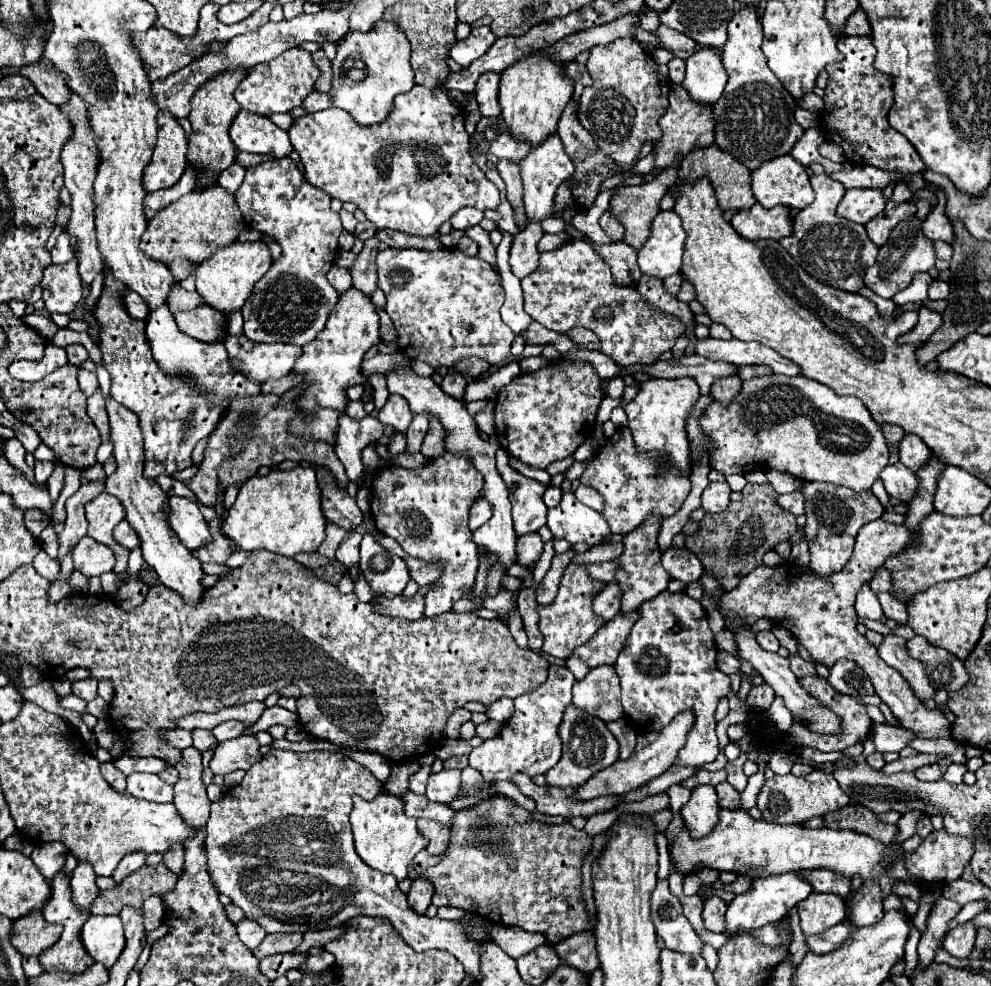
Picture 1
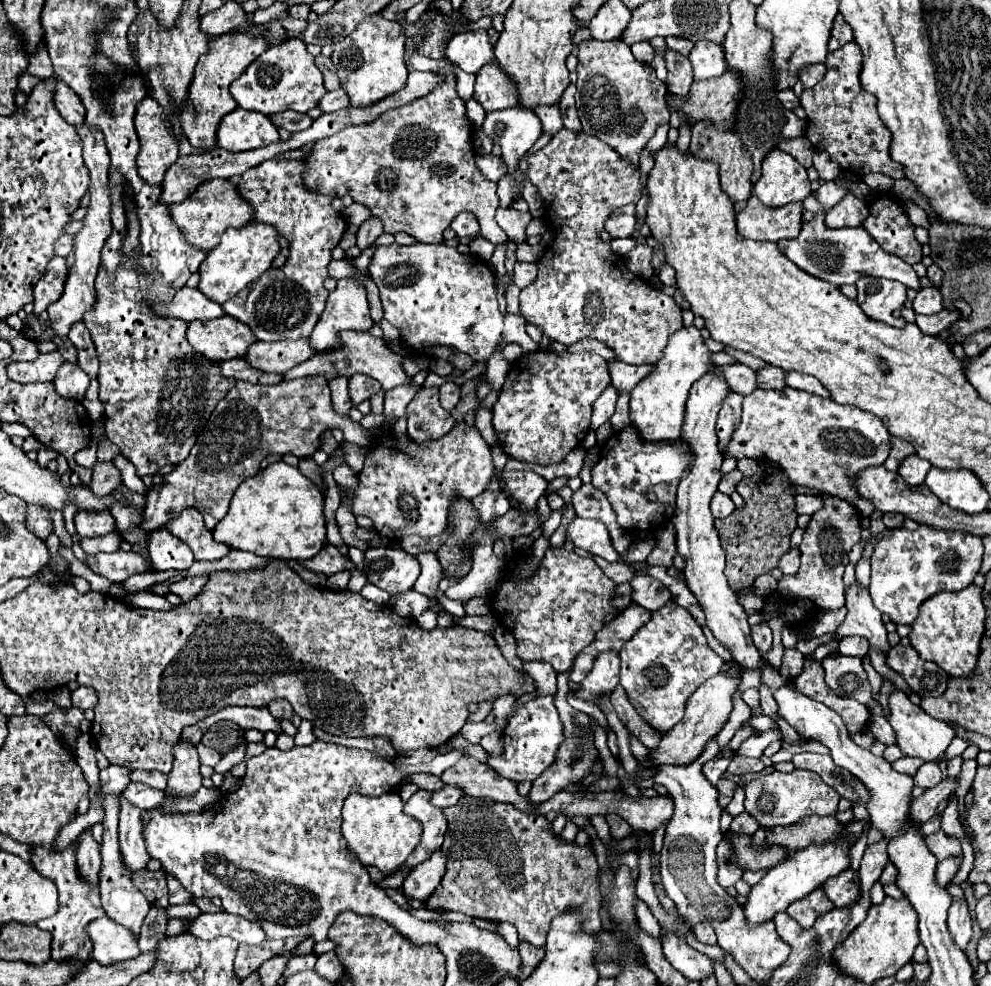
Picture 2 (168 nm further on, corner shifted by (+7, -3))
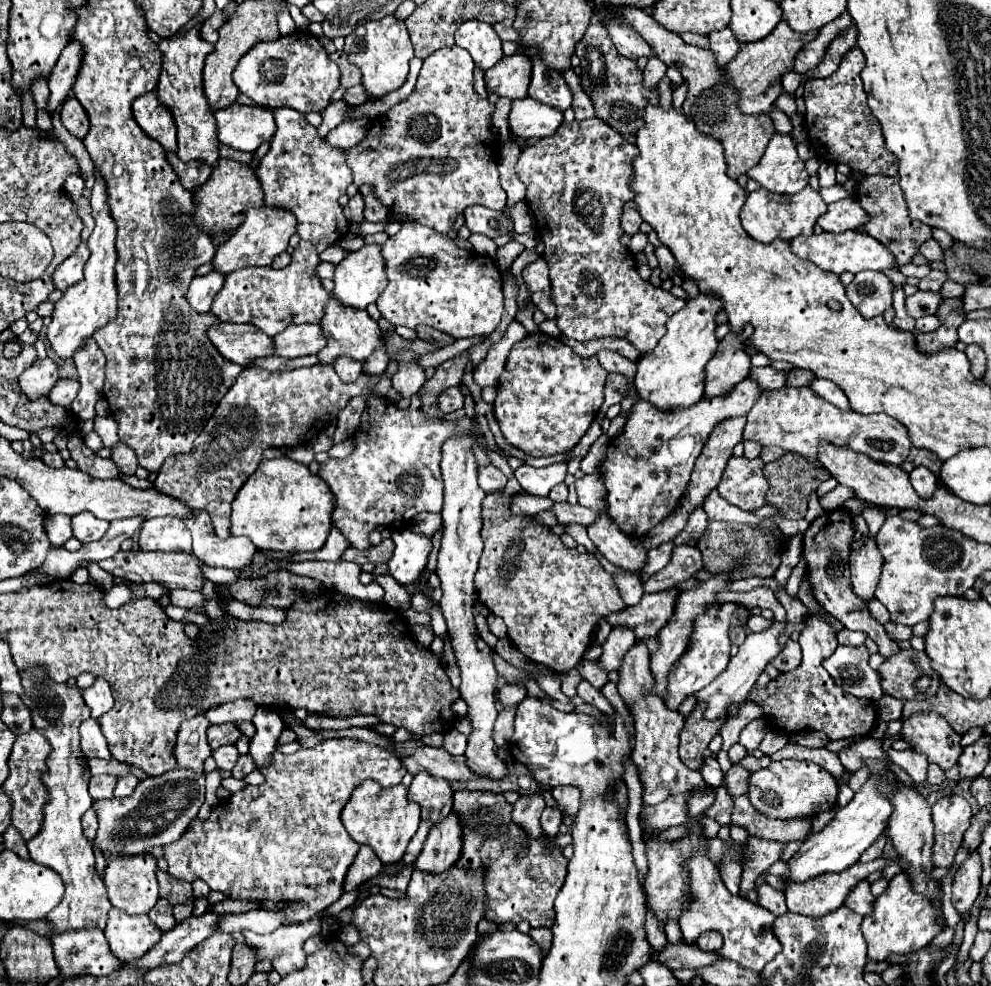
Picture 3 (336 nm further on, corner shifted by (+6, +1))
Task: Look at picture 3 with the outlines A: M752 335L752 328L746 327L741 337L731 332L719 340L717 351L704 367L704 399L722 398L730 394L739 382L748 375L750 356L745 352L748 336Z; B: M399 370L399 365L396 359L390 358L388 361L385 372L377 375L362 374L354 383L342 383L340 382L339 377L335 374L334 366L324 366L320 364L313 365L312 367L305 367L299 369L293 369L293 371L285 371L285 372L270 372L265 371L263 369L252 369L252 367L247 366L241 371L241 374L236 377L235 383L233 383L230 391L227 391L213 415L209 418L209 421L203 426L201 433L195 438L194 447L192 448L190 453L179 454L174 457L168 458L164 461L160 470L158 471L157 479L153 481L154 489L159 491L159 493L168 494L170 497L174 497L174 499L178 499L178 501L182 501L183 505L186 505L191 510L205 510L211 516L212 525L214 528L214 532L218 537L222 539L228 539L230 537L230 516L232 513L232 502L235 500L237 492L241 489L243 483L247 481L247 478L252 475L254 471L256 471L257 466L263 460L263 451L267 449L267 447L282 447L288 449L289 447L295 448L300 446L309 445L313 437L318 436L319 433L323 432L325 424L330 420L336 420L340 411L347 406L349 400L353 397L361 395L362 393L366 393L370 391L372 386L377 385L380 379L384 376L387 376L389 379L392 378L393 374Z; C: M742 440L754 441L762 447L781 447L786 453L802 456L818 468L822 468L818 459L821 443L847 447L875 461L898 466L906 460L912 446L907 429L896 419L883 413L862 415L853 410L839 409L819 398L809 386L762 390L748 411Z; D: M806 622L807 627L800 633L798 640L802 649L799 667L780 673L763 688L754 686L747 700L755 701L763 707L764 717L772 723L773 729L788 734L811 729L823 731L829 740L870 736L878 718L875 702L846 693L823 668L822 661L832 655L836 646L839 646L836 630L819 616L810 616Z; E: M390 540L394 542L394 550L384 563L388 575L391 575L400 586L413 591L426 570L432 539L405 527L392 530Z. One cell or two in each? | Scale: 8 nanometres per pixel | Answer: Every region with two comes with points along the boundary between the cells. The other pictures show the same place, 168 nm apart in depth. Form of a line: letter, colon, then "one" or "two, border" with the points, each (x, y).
A: one
B: one
C: one
D: one
E: one

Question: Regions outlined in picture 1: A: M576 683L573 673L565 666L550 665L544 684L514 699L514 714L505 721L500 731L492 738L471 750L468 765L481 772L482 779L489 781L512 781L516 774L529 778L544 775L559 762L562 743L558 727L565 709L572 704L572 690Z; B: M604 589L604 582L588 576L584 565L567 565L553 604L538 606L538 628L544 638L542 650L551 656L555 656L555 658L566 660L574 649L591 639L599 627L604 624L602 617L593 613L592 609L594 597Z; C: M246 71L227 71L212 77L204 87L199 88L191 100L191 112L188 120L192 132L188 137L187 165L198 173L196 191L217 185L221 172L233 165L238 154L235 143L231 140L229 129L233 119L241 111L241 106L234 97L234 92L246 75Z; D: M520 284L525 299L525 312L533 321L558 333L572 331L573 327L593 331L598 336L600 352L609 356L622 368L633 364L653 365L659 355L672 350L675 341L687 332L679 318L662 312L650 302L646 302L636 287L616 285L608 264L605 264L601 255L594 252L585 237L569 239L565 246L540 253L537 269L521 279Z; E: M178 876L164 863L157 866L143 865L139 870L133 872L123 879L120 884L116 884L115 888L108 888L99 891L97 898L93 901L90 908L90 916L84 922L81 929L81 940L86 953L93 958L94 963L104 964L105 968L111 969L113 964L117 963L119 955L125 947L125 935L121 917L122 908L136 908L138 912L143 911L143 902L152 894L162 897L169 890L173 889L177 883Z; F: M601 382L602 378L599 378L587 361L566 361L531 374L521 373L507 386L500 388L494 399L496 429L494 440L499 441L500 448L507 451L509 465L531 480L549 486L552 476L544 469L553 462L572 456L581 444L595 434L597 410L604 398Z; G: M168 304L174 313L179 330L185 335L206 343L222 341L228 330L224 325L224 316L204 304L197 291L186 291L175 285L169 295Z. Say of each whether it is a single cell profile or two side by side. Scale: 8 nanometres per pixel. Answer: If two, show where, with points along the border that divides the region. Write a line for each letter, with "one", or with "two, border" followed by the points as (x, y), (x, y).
A: one
B: one
C: one
D: one
E: two, border (90, 914), (104, 914), (118, 915)
F: two, border (509, 457), (512, 455), (527, 465), (543, 469)
G: two, border (203, 303), (188, 310), (179, 310), (175, 314)

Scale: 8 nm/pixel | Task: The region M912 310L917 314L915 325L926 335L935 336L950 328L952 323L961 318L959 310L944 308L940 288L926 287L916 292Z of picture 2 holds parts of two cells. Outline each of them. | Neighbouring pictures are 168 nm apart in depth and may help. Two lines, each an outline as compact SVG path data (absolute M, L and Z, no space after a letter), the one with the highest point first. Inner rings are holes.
M926 287L919 289L916 292L914 301L912 303L912 310L916 314L934 315L939 311L943 311L943 295L940 288Z
M943 309L934 315L916 315L915 325L920 328L920 331L926 335L935 336L942 330L950 328L952 323L961 318L961 312L959 310Z

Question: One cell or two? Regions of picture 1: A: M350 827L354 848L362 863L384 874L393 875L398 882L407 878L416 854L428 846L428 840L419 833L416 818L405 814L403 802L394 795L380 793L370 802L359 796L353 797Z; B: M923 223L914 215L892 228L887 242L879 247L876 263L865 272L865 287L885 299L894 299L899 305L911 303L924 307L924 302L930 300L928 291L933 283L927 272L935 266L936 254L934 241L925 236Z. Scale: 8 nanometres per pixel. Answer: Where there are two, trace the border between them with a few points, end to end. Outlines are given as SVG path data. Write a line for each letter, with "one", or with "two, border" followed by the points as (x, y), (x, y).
A: one
B: two, border (926, 272), (918, 272), (912, 278), (912, 281), (901, 289), (894, 298)

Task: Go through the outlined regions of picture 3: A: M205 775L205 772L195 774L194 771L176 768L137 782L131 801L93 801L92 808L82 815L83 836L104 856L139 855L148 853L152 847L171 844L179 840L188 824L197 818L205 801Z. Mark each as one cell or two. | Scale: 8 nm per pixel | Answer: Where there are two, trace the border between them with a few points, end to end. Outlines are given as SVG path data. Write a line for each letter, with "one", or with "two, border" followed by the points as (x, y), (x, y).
A: two, border (91, 808), (94, 810), (97, 819), (97, 833), (93, 842)

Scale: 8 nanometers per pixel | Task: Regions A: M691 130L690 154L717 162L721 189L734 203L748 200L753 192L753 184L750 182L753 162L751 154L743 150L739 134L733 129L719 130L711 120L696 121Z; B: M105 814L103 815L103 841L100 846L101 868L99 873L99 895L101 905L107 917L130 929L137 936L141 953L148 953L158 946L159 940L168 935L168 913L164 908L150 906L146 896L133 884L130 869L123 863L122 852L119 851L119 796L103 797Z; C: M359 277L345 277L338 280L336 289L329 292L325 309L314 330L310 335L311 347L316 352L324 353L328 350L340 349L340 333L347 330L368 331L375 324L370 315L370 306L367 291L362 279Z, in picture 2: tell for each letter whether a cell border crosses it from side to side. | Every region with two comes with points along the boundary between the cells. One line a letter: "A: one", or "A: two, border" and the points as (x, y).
A: one
B: two, border (151, 906), (141, 922), (137, 936)
C: one

